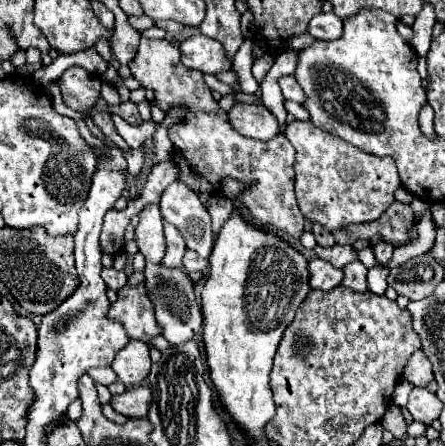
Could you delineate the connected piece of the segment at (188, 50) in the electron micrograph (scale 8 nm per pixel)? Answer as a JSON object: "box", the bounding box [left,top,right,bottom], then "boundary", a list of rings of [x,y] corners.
{"box":[180,34,232,74],"boundary":[[[204,34],[186,38],[180,44],[180,52],[182,52],[182,64],[192,70],[200,70],[206,74],[220,74],[232,70],[232,62],[224,46],[218,40],[212,40]]]}

